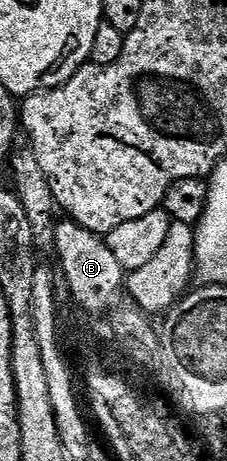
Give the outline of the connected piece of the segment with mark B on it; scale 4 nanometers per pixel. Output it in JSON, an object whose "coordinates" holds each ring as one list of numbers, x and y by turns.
{"coordinates":[[63,218,56,223,57,261,63,266,63,274,67,278,66,287,70,299,75,304,92,314,110,313,119,304,121,293,125,288,125,273,121,262,113,255,113,250,105,243,98,232,85,230,76,220]]}

